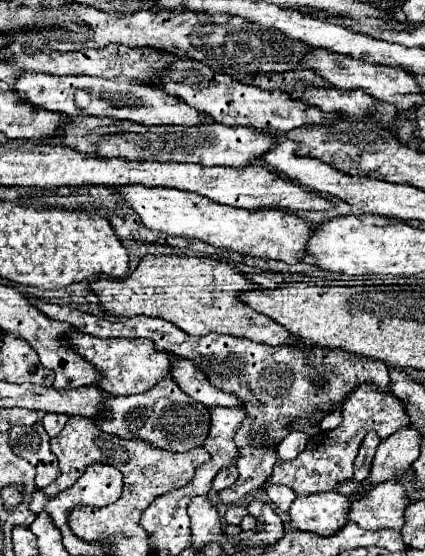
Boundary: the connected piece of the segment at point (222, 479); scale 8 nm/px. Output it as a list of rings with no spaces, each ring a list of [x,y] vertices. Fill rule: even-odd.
[[[235,464],[225,466],[225,468],[215,476],[215,480],[213,480],[213,488],[215,488],[217,492],[229,488],[229,486],[235,482],[235,476],[237,476],[237,468],[235,468]]]

